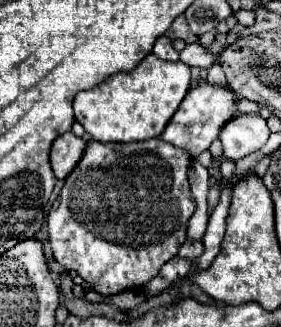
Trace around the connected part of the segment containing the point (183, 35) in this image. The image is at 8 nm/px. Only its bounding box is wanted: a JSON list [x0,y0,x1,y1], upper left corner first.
[165,16,197,42]

